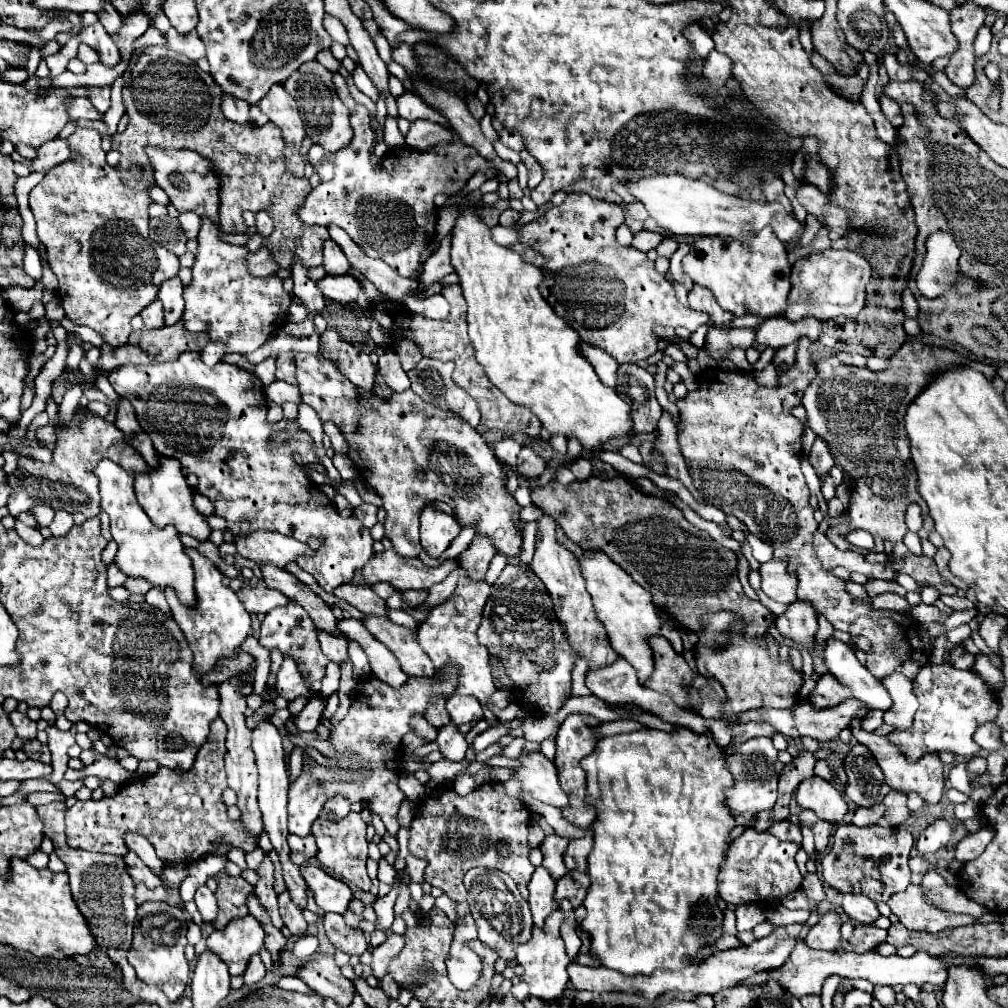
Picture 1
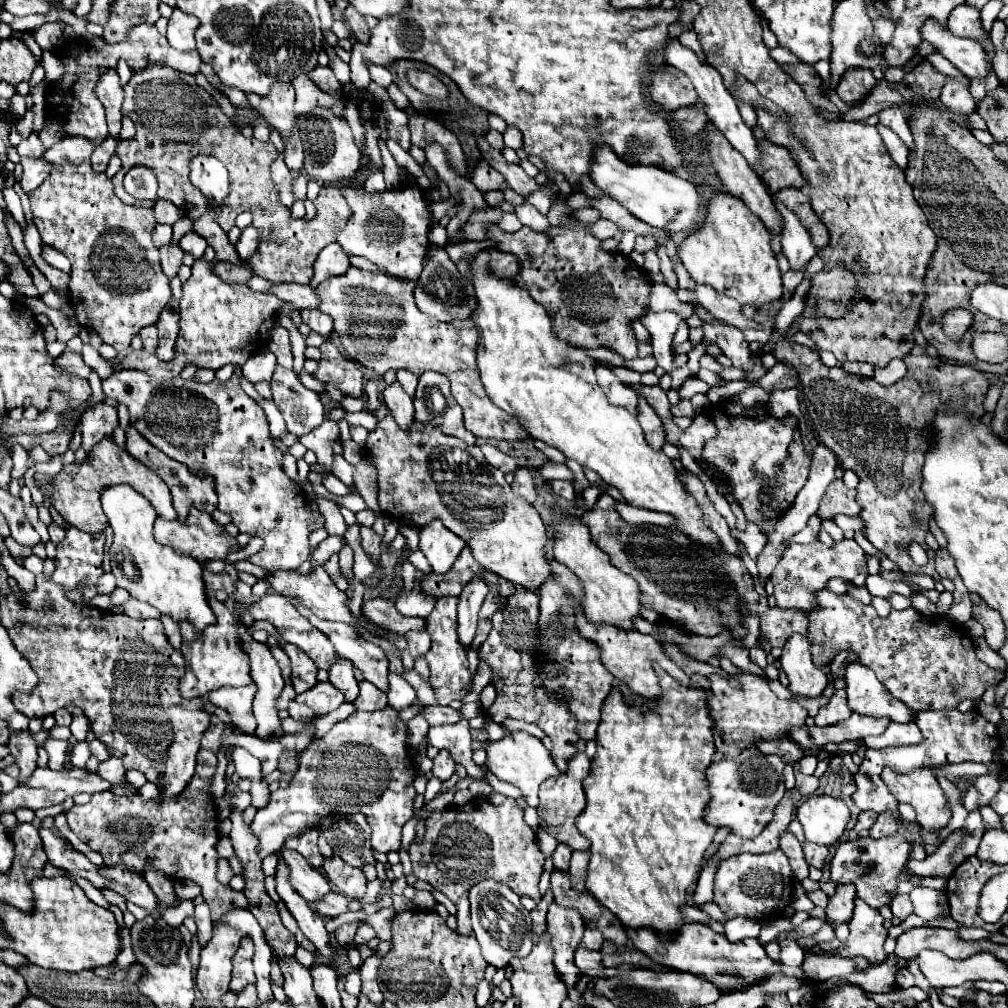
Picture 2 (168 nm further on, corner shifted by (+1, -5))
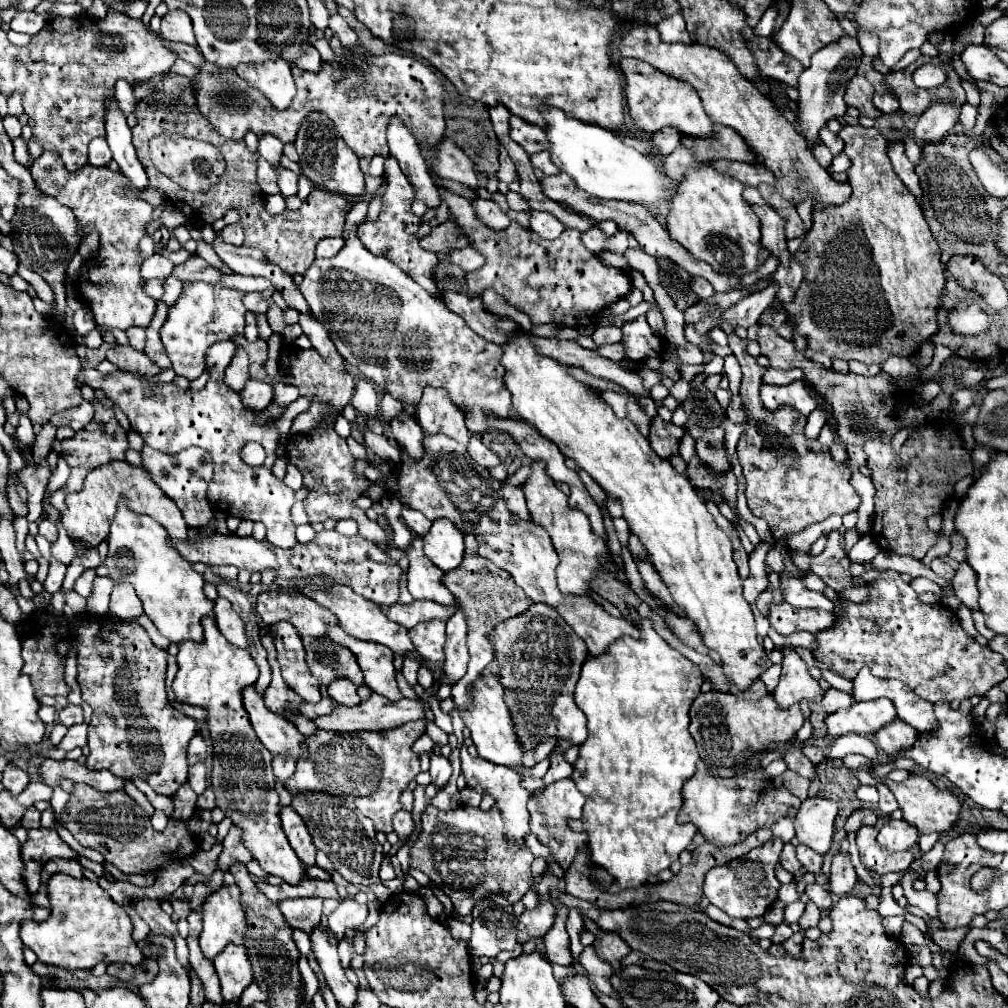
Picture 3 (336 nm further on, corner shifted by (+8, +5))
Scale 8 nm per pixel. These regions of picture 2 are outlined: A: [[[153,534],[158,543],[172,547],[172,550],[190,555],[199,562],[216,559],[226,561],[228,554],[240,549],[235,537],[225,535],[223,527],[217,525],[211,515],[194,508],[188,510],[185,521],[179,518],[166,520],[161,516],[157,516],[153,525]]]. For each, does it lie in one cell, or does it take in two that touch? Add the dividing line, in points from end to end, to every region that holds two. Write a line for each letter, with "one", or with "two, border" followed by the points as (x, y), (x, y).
A: one

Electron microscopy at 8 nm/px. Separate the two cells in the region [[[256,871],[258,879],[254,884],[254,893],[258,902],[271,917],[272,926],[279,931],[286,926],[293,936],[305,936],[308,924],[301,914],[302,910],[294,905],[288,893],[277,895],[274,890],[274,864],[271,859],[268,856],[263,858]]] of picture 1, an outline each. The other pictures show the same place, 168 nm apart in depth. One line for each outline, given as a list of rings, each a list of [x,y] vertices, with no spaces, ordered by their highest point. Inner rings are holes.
[[[266,856],[256,871],[258,879],[254,884],[255,896],[271,917],[272,926],[280,931],[284,927],[284,922],[278,908],[278,895],[274,890],[274,864]]]
[[[283,892],[278,894],[278,908],[280,916],[293,936],[305,936],[308,928],[307,921],[303,918],[302,910],[299,910],[291,901],[289,894]]]

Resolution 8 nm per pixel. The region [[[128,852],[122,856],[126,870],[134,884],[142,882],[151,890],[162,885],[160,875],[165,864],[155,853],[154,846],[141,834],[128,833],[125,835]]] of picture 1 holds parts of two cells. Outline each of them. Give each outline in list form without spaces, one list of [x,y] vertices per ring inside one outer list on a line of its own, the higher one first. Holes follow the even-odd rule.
[[[128,833],[125,835],[125,842],[128,846],[128,851],[137,853],[153,874],[156,874],[157,877],[162,875],[165,864],[159,859],[157,853],[155,853],[154,846],[149,840],[146,840],[141,834]]]
[[[128,851],[122,856],[126,870],[128,870],[130,879],[134,884],[142,882],[147,888],[151,890],[158,888],[162,885],[162,880],[156,874],[151,872],[151,869],[143,863],[139,855],[135,852]]]

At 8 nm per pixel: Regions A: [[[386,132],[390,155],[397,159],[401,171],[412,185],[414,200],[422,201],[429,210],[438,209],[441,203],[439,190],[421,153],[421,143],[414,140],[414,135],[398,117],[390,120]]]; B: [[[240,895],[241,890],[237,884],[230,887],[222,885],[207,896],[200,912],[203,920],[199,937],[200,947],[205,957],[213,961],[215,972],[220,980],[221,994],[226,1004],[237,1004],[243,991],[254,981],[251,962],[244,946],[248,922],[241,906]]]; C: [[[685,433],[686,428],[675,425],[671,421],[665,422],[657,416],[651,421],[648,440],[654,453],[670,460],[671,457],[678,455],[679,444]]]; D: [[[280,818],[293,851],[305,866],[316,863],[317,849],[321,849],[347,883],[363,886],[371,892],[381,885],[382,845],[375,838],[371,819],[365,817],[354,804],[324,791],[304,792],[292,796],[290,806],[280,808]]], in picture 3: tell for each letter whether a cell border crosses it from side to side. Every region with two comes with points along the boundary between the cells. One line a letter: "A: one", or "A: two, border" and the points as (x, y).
A: one
B: two, border (243, 945), (229, 942), (211, 959)
C: one
D: two, border (290, 805), (304, 822), (316, 849)

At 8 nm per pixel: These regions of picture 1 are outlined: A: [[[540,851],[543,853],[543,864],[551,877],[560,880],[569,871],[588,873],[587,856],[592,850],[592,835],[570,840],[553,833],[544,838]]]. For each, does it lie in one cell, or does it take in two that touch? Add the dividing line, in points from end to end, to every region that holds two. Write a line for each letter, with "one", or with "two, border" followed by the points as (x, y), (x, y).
A: two, border (570, 841), (562, 853), (563, 862), (570, 870)

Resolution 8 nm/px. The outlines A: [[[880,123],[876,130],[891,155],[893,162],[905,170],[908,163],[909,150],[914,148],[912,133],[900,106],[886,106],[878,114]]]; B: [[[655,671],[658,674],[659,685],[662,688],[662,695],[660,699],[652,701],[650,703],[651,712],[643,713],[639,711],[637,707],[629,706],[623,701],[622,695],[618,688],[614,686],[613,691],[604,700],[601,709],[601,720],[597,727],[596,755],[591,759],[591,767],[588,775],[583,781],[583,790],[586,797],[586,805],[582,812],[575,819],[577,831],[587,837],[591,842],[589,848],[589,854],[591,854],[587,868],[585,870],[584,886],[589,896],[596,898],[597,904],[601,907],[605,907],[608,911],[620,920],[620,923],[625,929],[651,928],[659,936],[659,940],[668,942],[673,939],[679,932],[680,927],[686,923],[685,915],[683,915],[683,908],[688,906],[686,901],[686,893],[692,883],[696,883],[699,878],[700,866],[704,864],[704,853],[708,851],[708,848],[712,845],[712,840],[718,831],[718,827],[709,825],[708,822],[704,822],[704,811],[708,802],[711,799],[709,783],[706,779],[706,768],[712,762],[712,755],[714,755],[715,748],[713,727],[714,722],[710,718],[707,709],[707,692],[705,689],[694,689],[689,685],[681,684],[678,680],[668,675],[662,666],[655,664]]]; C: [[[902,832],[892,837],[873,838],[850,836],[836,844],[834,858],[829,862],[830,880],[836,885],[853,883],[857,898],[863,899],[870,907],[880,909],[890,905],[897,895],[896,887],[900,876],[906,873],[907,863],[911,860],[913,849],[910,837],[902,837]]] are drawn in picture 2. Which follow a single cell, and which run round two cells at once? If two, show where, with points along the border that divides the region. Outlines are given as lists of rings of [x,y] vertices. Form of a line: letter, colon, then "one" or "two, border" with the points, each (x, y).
A: two, border (880, 123), (885, 124), (909, 149)
B: one
C: one

